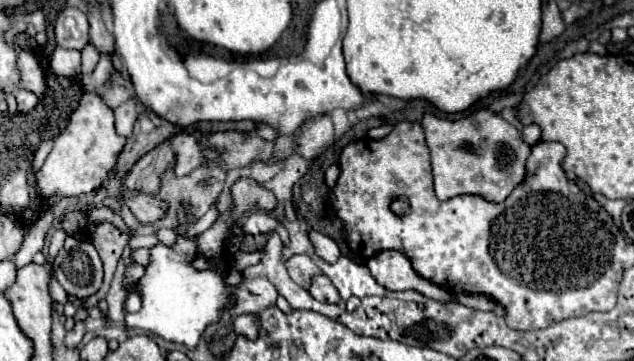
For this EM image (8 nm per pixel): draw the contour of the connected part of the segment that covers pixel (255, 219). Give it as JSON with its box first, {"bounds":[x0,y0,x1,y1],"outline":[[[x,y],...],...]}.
{"bounds":[242,212,288,244],"outline":[[[254,212],[250,214],[250,218],[246,220],[246,224],[242,226],[244,234],[266,234],[266,232],[278,232],[280,238],[284,240],[284,244],[288,244],[288,230],[284,228],[284,224],[280,220],[276,220],[274,216],[268,216],[268,214],[262,214],[262,212]]]}

